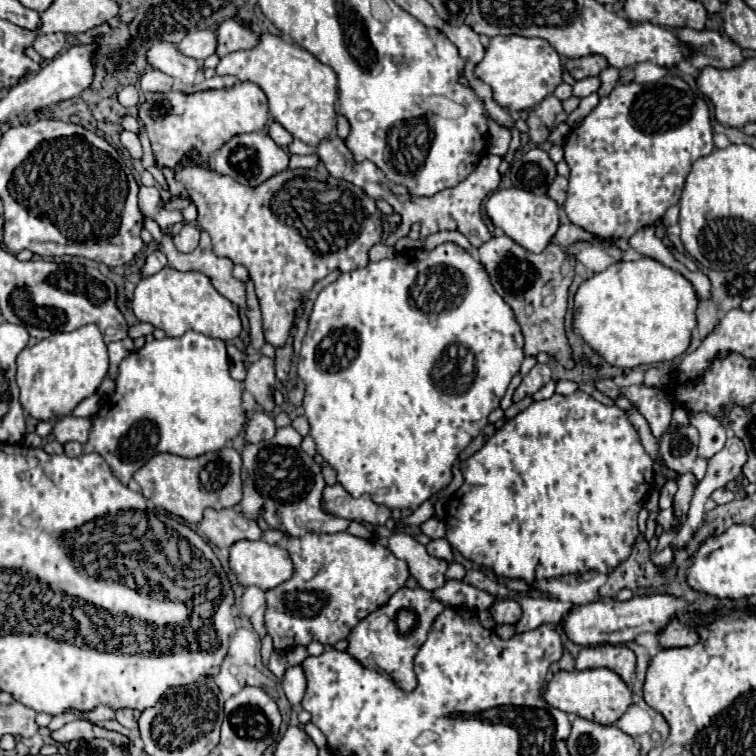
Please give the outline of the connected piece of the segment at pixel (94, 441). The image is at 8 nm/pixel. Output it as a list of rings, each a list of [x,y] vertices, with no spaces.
[[[188,332],[180,338],[162,338],[146,342],[142,348],[132,350],[120,364],[116,376],[116,390],[102,400],[100,410],[90,418],[92,430],[88,442],[68,442],[64,444],[64,454],[80,456],[88,452],[98,452],[114,472],[114,476],[128,484],[148,458],[158,452],[176,454],[182,458],[196,458],[206,452],[214,452],[226,446],[244,426],[242,410],[242,388],[240,382],[230,376],[230,360],[222,340],[208,338],[198,332]]]

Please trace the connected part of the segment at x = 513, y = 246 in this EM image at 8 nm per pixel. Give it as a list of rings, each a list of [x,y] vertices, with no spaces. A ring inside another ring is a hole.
[[[508,236],[490,238],[476,254],[478,260],[484,264],[486,272],[490,274],[496,292],[516,314],[516,320],[526,340],[524,354],[536,356],[540,352],[546,352],[554,356],[566,370],[574,368],[572,348],[564,334],[564,314],[568,302],[568,286],[574,278],[576,258],[570,254],[570,266],[566,266],[568,254],[558,244],[550,242],[540,254],[532,254]]]

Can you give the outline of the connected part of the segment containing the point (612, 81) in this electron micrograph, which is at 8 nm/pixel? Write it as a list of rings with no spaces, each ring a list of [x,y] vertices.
[[[608,66],[600,72],[600,88],[598,88],[598,96],[608,96],[612,92],[612,88],[618,84],[618,78],[620,78],[620,70],[616,70],[614,66]]]

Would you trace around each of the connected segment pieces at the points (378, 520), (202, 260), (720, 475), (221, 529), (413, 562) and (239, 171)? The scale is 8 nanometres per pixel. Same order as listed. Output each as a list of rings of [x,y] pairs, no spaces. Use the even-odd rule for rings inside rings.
[[[336,482],[334,486],[330,486],[330,484],[324,486],[322,508],[328,514],[334,514],[334,516],[340,516],[346,520],[366,522],[372,526],[382,526],[390,518],[390,508],[372,502],[372,498],[368,498],[368,494],[364,494],[360,498],[352,498],[340,482]]]
[[[202,232],[200,246],[194,252],[190,252],[190,254],[182,254],[180,250],[176,250],[170,234],[164,234],[162,236],[158,248],[160,248],[162,254],[166,254],[168,264],[174,270],[180,270],[180,272],[188,272],[188,270],[204,272],[204,276],[210,278],[212,286],[216,290],[220,290],[222,296],[226,296],[238,308],[244,308],[246,306],[244,284],[232,276],[234,264],[228,258],[220,258],[220,256],[212,254],[210,236],[206,232]]]
[[[730,436],[726,440],[726,446],[708,460],[708,470],[704,480],[696,486],[696,492],[690,500],[690,510],[686,514],[686,520],[678,532],[678,536],[674,538],[674,546],[682,548],[686,546],[686,542],[692,538],[692,534],[696,532],[696,528],[700,526],[702,518],[704,518],[704,504],[710,498],[710,494],[718,488],[724,488],[730,480],[738,478],[742,474],[742,466],[746,462],[746,450],[744,450],[744,442],[736,436]]]
[[[240,504],[224,510],[208,508],[204,510],[204,520],[200,522],[202,534],[218,548],[228,548],[238,540],[260,540],[262,530],[256,520],[246,518]]]
[[[394,532],[388,538],[388,548],[394,552],[396,558],[400,558],[408,564],[410,574],[416,578],[420,588],[438,590],[440,586],[444,586],[444,582],[446,582],[444,574],[446,574],[448,562],[444,562],[442,558],[430,556],[426,552],[426,548],[420,542],[416,542],[412,536]]]
[[[250,132],[230,138],[220,150],[216,150],[216,154],[212,154],[210,162],[220,174],[228,174],[246,186],[258,186],[270,176],[288,168],[288,152],[284,152],[266,132]]]

